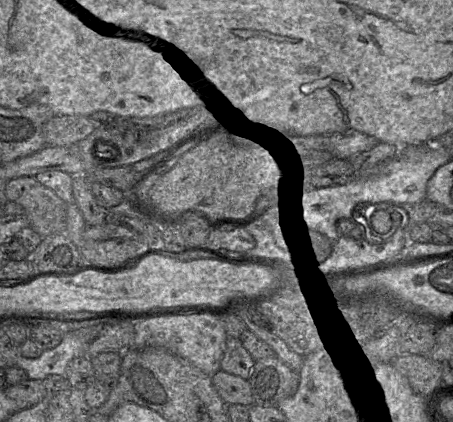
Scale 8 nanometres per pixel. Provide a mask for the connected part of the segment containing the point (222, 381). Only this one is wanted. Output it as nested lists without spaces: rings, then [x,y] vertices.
[[[222,370],[212,377],[213,385],[227,405],[254,405],[254,398],[248,380]]]

